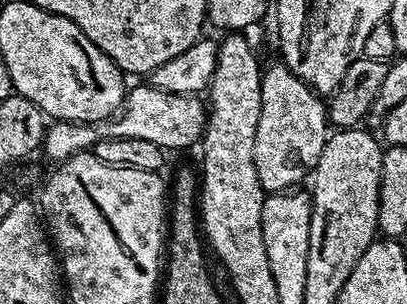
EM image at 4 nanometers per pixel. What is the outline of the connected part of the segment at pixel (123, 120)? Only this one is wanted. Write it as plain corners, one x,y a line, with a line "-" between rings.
153,85
146,87
131,86
126,92
124,106
117,117
109,122
103,121
97,126
88,123
67,123
54,121
47,126
46,137
42,141
41,150
53,161
61,161
76,153
93,148
100,136
140,137
140,141
152,141
152,145
170,151
182,151
199,142
206,130
207,104
194,95
176,95
162,91

